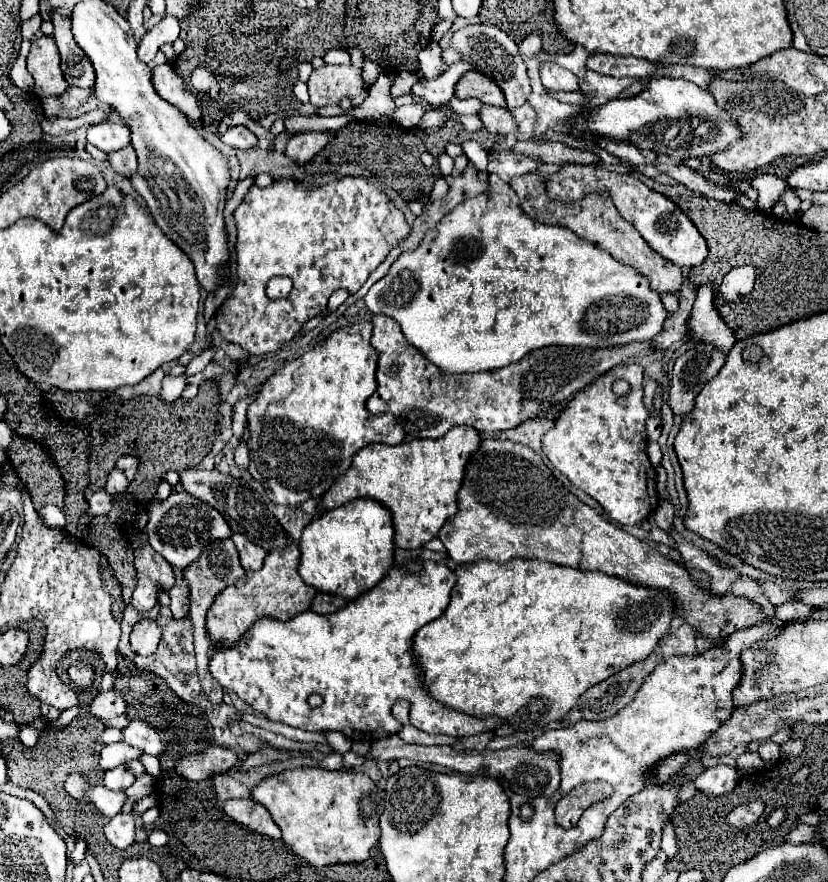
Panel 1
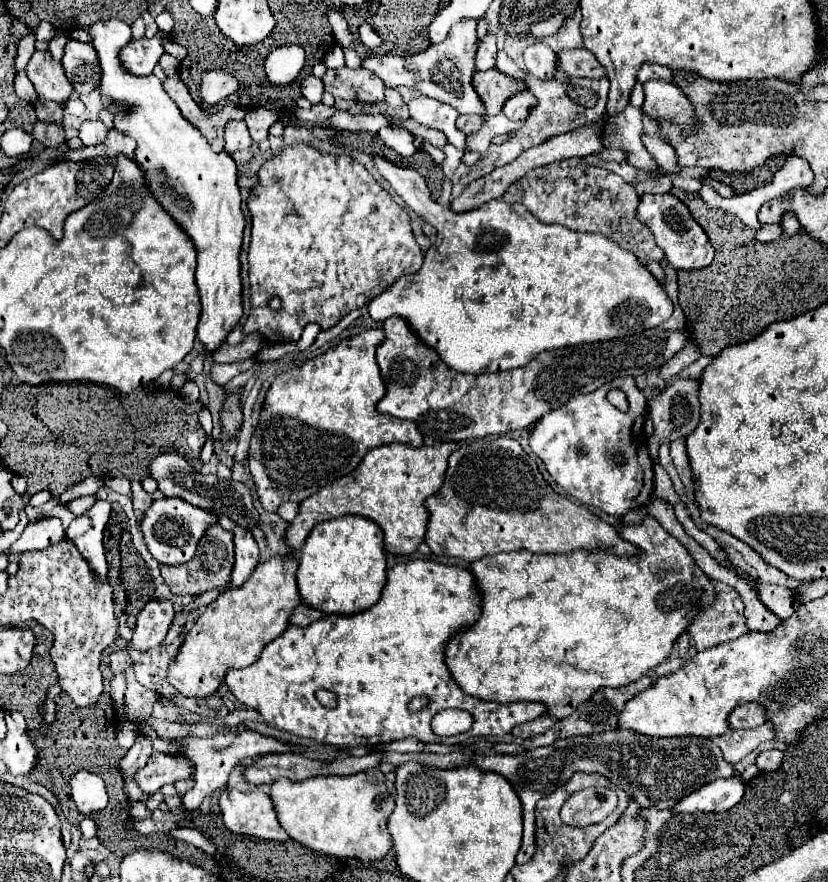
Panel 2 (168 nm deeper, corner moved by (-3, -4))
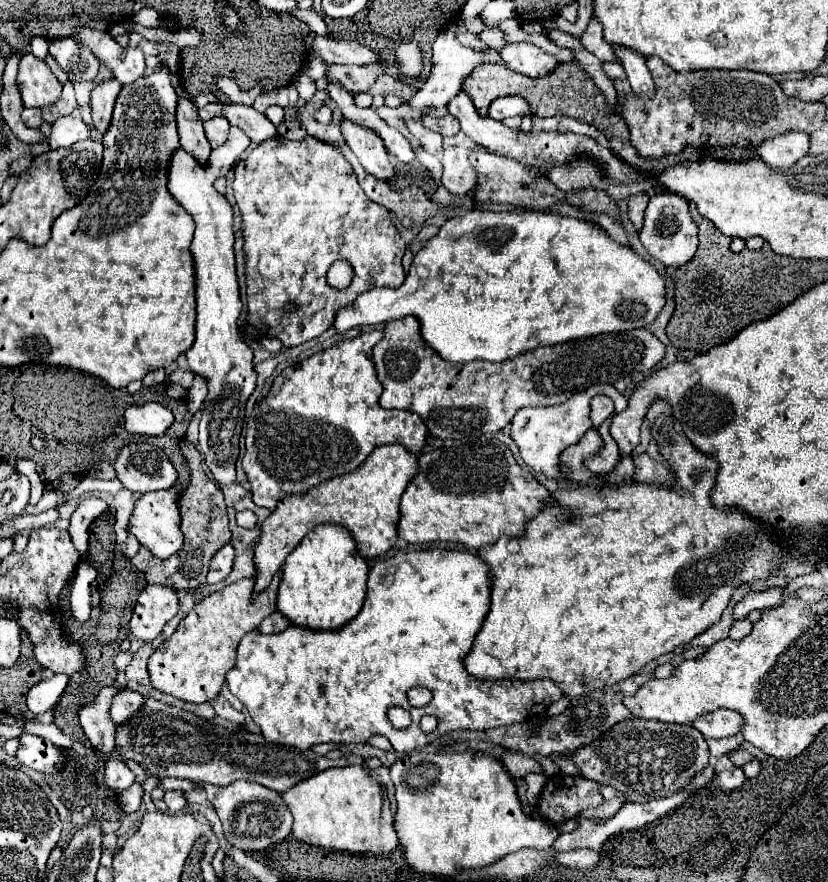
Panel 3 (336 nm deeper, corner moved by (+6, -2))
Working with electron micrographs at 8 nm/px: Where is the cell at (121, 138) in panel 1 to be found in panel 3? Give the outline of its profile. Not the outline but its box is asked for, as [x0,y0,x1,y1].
[50,116,90,148]

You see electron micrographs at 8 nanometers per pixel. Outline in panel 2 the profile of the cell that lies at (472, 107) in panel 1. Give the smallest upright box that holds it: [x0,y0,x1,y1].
[407,96,465,150]

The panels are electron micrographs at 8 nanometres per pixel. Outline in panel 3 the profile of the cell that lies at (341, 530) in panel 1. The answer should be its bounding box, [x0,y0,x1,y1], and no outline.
[278,524,368,630]

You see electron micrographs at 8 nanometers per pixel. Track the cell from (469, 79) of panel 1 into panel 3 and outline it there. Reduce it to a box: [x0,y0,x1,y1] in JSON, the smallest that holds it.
[464,62,646,170]

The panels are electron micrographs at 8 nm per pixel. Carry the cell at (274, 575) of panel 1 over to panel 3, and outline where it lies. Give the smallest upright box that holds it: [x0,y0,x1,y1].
[148,574,280,704]

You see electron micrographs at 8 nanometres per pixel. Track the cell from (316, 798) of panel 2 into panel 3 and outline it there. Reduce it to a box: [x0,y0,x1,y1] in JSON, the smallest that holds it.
[280,766,398,854]

